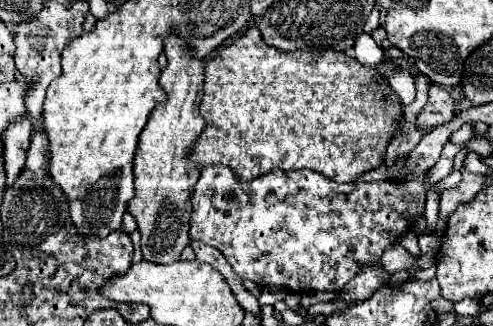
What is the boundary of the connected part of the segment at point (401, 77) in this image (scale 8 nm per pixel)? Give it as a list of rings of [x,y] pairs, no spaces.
[[[402,64],[398,68],[388,68],[386,70],[386,80],[392,86],[392,90],[398,94],[402,104],[414,102],[414,96],[416,96],[414,76],[408,72],[408,68],[404,68]]]

